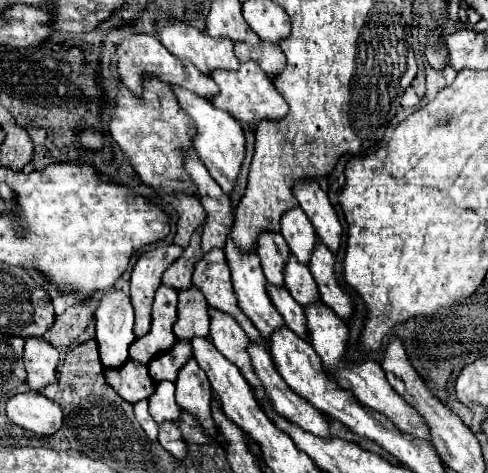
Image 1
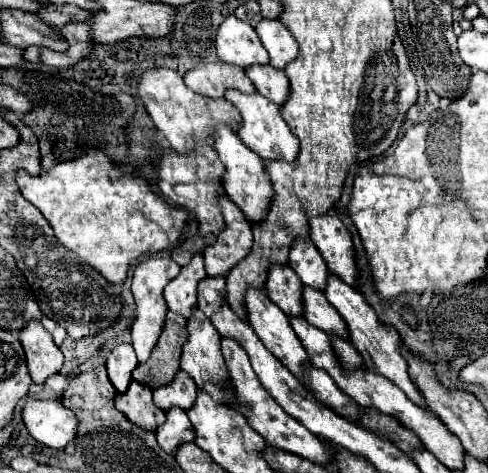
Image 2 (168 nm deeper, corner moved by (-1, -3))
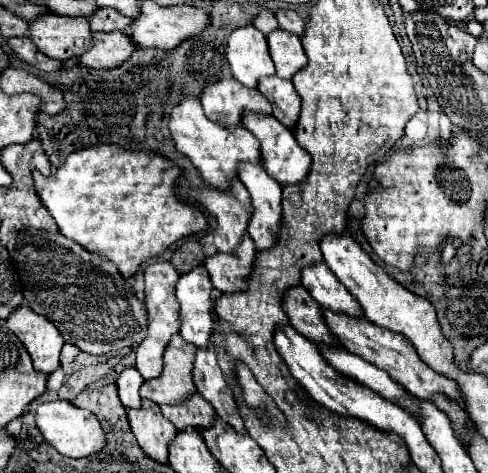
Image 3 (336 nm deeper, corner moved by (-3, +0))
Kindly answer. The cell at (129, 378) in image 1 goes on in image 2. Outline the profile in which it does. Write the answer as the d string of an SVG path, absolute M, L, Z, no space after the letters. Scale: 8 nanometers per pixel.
M135 380L129 384L127 392L115 396L115 406L121 410L133 424L155 430L159 424L165 422L165 412L153 404L151 388L145 388L145 384L137 384Z

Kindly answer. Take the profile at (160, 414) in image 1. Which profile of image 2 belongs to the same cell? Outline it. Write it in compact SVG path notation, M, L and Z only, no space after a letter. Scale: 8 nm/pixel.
M171 408L169 412L165 412L165 418L167 418L165 424L157 428L157 442L167 454L173 456L179 444L195 438L195 432L193 426L189 424L185 410L181 408Z

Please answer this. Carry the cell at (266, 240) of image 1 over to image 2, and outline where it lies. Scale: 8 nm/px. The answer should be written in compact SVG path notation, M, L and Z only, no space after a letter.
M273 264L269 268L269 276L265 282L267 296L285 312L285 314L301 314L301 280L293 272L289 264Z

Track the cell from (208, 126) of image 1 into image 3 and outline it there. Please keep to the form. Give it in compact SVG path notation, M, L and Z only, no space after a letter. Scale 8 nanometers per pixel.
M243 163L239 167L239 177L253 201L253 217L249 221L249 237L255 243L255 251L271 249L275 237L279 237L279 225L283 219L281 209L281 185L275 183L261 165Z

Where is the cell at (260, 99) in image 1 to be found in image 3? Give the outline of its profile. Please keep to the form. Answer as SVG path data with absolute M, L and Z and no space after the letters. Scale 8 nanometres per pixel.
M243 113L243 125L251 129L251 133L261 141L263 147L263 167L279 185L297 185L307 181L311 171L311 155L299 147L293 133L283 127L273 115L259 115L259 113Z

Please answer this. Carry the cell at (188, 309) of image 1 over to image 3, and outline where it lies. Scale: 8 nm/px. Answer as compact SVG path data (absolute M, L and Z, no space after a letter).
M213 345L207 349L197 349L193 381L203 399L211 403L215 413L227 421L237 433L245 433L245 425L241 425L241 415L229 385L223 379L223 373L217 365L217 355Z

